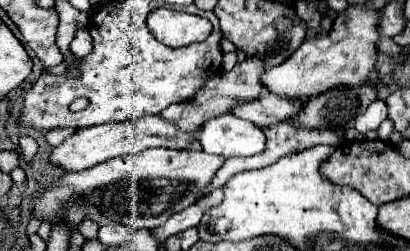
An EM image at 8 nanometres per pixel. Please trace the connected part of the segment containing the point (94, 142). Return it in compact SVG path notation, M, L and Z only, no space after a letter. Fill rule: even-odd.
M143 116L137 120L127 120L127 122L107 122L107 124L99 124L99 126L89 126L83 130L75 130L71 136L67 136L63 140L63 144L59 144L57 148L53 148L51 156L49 156L49 164L65 170L65 172L79 172L85 168L91 168L99 162L117 158L117 156L127 156L127 154L137 154L149 148L185 148L191 140L197 138L197 132L189 132L189 138L183 138L179 134L179 130L165 122L159 116Z

